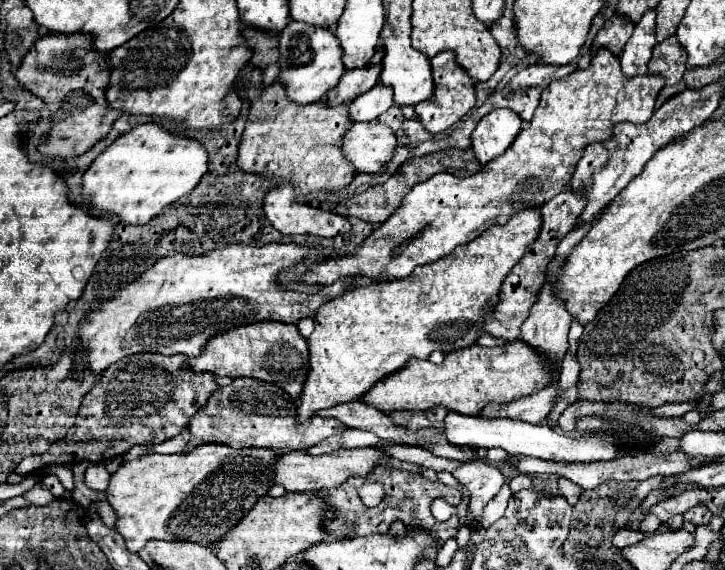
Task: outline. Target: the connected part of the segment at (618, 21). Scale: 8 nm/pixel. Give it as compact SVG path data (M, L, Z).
M616 12L610 20L606 20L604 28L594 38L594 50L604 46L604 48L612 50L612 54L616 54L616 56L622 54L622 48L628 42L628 38L632 36L632 30L634 30L632 20L628 20L628 16Z

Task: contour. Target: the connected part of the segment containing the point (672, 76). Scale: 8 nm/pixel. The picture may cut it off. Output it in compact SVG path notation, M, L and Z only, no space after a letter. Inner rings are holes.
M670 36L664 42L654 46L648 72L662 74L666 78L666 86L658 94L658 102L656 102L658 106L664 100L672 98L674 94L686 90L686 84L682 80L682 76L686 72L686 54L684 54L684 48L680 46L680 42L676 42L676 36Z

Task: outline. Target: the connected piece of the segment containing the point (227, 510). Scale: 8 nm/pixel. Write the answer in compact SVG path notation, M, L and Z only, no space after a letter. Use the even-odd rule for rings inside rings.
M200 444L188 452L182 454L148 454L134 458L130 462L124 462L110 478L110 486L106 490L108 502L118 514L116 530L126 540L126 548L130 552L138 552L148 540L184 540L184 542L196 542L200 546L208 546L208 542L214 542L220 538L220 534L226 534L232 530L232 524L240 522L242 514L246 510L252 510L256 500L268 494L272 484L272 474L266 474L268 466L276 462L276 458L282 456L274 450L264 448L244 448L244 450L232 450L232 446L220 446L220 444Z

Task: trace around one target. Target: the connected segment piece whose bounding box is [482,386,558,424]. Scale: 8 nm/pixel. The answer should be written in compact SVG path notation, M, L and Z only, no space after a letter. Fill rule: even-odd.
M550 386L532 396L512 400L510 404L504 404L504 406L498 406L498 404L486 406L482 410L482 416L504 416L504 418L512 418L512 420L538 424L552 410L552 402L554 402L556 394L558 394L558 388Z

